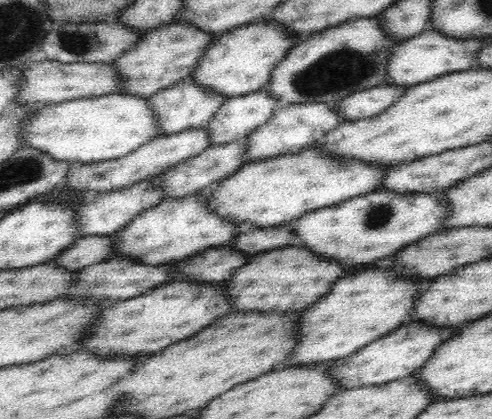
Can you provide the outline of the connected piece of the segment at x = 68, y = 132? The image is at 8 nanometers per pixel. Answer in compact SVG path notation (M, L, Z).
M130 94L101 95L42 106L24 125L25 147L44 151L53 159L72 165L124 158L164 137L148 98Z

